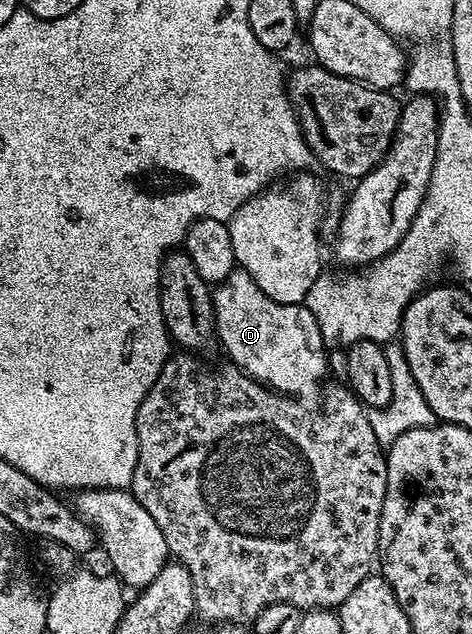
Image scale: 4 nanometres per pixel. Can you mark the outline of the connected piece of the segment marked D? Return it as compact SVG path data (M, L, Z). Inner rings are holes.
M239 268L232 270L226 280L215 283L212 290L212 311L216 321L216 337L219 345L224 345L224 350L229 354L231 365L243 370L256 382L260 382L269 390L276 391L297 400L309 400L308 398L319 399L322 394L320 381L328 370L328 358L324 337L318 328L318 320L308 310L308 307L301 304L278 304L278 300L270 300L245 270Z

